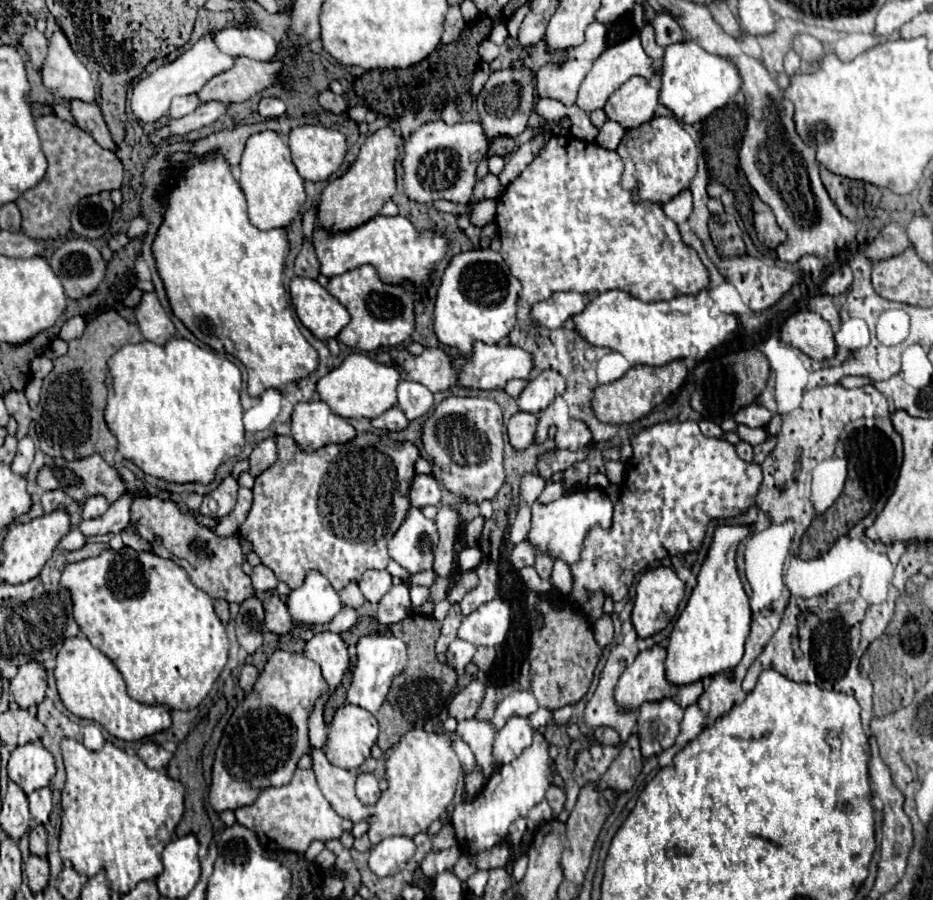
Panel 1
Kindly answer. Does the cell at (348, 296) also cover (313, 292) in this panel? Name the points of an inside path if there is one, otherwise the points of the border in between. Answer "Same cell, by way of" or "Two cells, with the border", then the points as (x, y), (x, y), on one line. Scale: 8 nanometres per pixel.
Two cells, with the border (327, 288), (330, 295), (346, 307), (351, 317), (350, 322), (340, 331), (337, 339)

